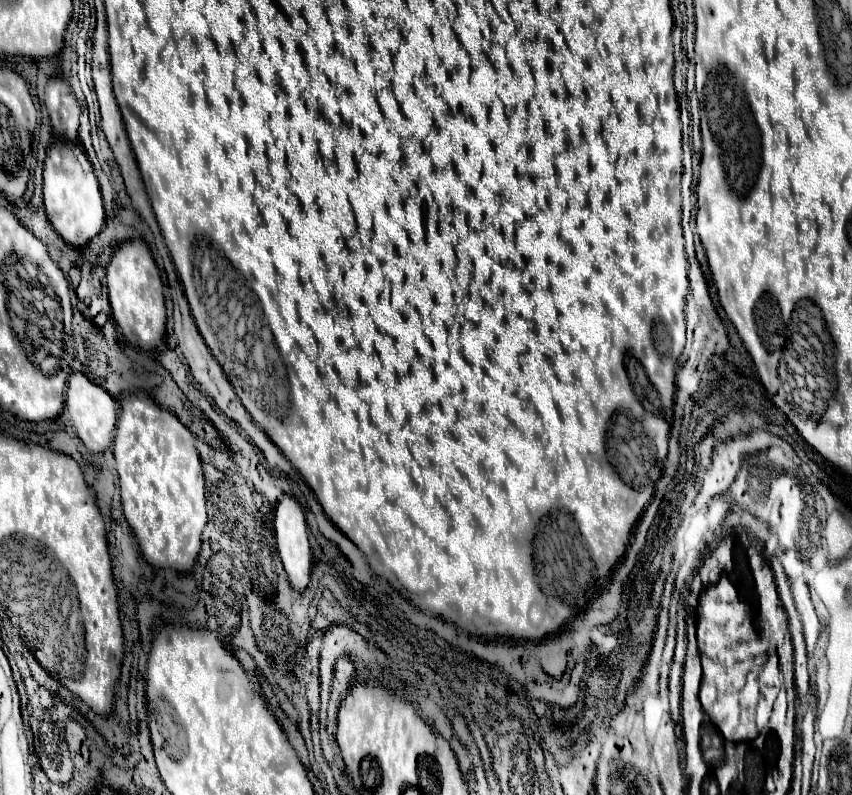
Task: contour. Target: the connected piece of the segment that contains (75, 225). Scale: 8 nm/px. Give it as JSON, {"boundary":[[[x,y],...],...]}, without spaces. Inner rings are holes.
{"boundary":[[[58,141],[48,149],[48,157],[44,163],[44,205],[46,215],[56,229],[56,233],[72,247],[82,247],[90,243],[100,229],[104,227],[106,215],[100,195],[100,185],[94,175],[94,169],[84,153],[84,149],[76,143]]]}

